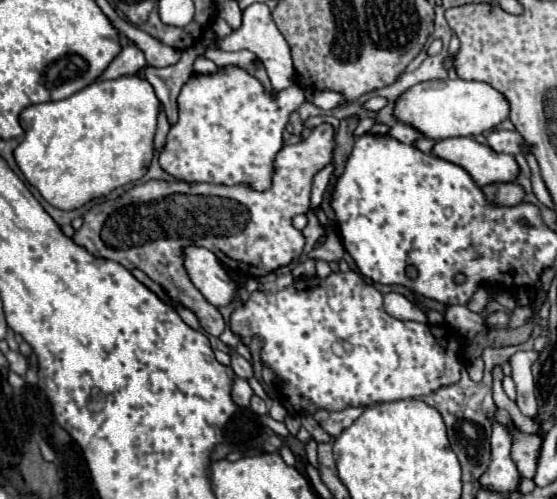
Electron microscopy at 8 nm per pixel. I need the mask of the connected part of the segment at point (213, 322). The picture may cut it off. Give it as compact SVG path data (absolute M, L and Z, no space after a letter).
M329 124L317 126L309 134L309 138L303 138L299 144L285 144L283 150L279 150L279 154L275 156L275 174L271 176L271 186L263 192L251 190L251 186L219 186L219 184L215 186L215 184L187 184L187 182L173 184L165 180L149 180L145 184L137 184L115 200L103 200L91 206L83 216L83 226L73 234L71 240L97 258L119 262L127 270L133 268L143 270L153 282L157 282L165 292L169 292L175 304L189 308L199 318L201 328L207 334L219 336L225 328L223 316L191 284L187 272L183 270L181 246L191 246L191 244L203 246L213 254L223 254L221 260L237 260L245 270L235 270L235 274L243 272L243 276L265 276L275 268L289 264L293 258L299 258L305 246L305 236L297 228L293 228L291 220L295 214L303 214L309 210L313 176L331 162L333 146L335 146L333 128Z

